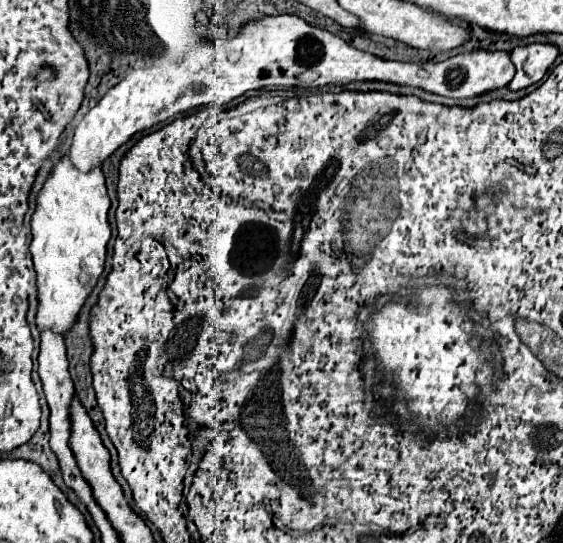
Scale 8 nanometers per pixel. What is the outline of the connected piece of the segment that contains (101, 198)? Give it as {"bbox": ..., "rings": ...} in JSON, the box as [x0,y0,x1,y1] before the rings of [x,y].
{"bbox":[30,154,110,332],"rings":[[[70,154],[62,156],[58,164],[48,174],[42,190],[36,196],[36,210],[32,214],[32,242],[30,252],[34,260],[34,270],[38,274],[38,330],[54,330],[54,332],[66,332],[74,322],[82,308],[82,302],[92,292],[92,286],[96,286],[98,276],[104,270],[106,260],[106,244],[110,240],[110,224],[108,224],[108,208],[110,198],[106,194],[106,180],[102,168],[92,168],[90,172],[82,172],[74,168],[70,162]]]}

